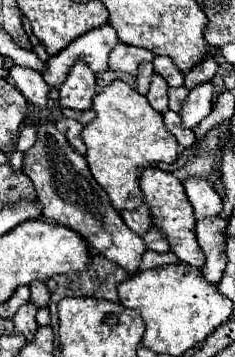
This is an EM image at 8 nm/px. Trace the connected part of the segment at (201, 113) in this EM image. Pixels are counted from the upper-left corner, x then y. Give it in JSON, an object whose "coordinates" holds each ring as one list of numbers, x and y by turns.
{"coordinates":[[204,82,204,84,198,84,196,88,192,88,180,110,182,126,184,128,198,126,210,114,212,100,214,100,214,84,212,82]]}

